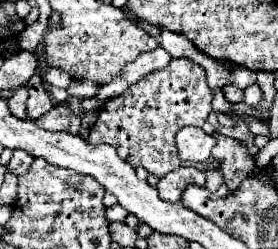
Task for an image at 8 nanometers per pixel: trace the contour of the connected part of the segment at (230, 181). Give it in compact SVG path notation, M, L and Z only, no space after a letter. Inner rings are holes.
M218 131L214 133L214 137L216 137L216 145L212 149L212 157L222 159L220 171L224 173L228 189L234 193L238 189L238 185L252 175L252 171L256 169L256 163L248 155L248 149L242 141L224 137Z

